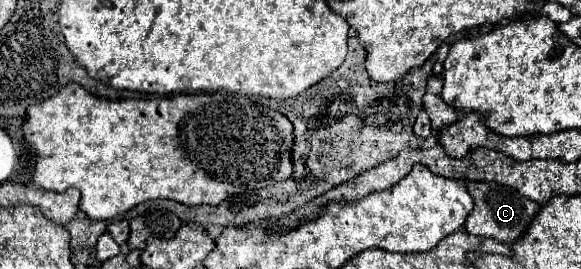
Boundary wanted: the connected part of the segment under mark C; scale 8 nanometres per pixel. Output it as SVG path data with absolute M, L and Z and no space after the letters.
M466 182L470 196L474 198L474 210L468 216L464 230L472 236L484 236L484 238L494 238L504 244L514 244L516 240L526 234L530 222L540 210L540 204L524 198L520 192L514 188L496 184L496 182Z

